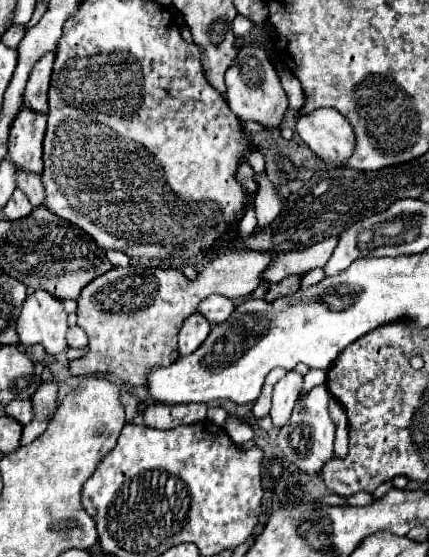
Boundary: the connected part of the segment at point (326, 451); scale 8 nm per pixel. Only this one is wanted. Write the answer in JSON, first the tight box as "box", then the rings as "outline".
{"box":[277,384,335,474],"outline":[[[325,384],[315,386],[313,390],[299,396],[289,422],[279,430],[277,434],[277,446],[283,450],[283,454],[303,472],[317,474],[319,468],[333,456],[333,438],[335,438],[335,424],[331,422],[327,414],[327,402],[329,402],[329,390]]]}

